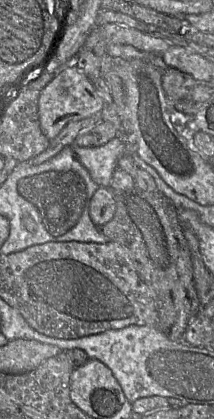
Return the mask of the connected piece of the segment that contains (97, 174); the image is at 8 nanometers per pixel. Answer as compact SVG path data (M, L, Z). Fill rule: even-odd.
M122 135L98 147L73 146L76 157L88 170L91 178L100 187L108 187L114 170L118 167L119 158L130 152L130 146Z

